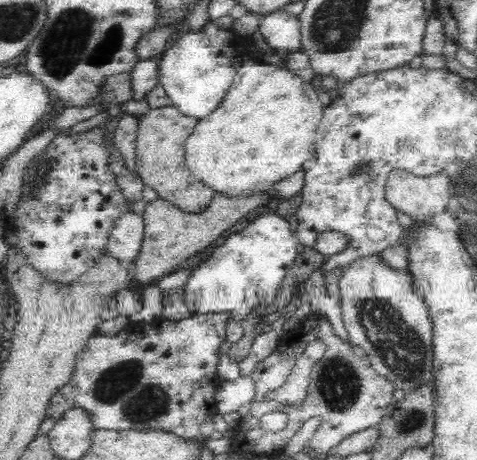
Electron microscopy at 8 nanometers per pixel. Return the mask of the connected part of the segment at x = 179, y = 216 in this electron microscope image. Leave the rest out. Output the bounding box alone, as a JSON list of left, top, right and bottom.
[130,192,268,284]

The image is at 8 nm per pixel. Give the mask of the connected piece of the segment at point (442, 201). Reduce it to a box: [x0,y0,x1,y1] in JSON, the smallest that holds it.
[385,168,450,221]

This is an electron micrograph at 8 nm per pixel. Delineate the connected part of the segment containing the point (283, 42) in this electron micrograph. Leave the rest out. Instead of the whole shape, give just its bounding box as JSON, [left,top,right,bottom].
[260,8,299,54]

